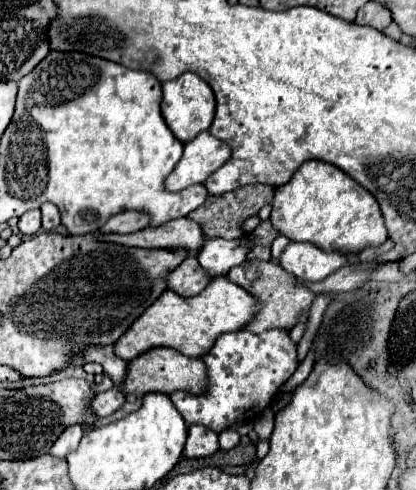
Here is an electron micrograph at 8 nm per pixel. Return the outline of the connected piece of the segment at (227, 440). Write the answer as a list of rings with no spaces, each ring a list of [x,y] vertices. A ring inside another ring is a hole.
[[[227,428],[227,430],[223,430],[223,432],[219,434],[219,446],[221,446],[221,448],[233,448],[233,446],[237,446],[237,444],[239,444],[239,432]]]

